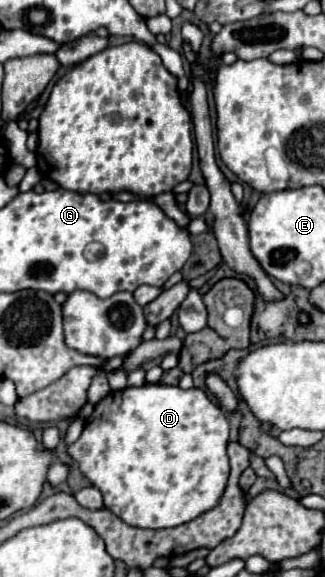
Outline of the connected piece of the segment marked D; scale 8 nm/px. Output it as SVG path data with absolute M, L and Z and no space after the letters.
M146 383L142 387L108 393L94 407L80 439L70 445L68 451L80 463L80 471L90 483L102 491L106 509L132 527L162 529L188 523L218 503L230 473L226 455L228 431L224 411L214 405L204 391L196 387L184 391L180 387Z

